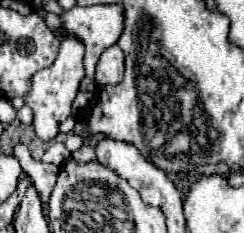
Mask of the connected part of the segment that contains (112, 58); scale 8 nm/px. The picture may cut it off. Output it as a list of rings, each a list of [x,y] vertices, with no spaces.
[[[110,46],[98,60],[96,66],[96,84],[118,84],[124,78],[124,52],[120,46]]]

